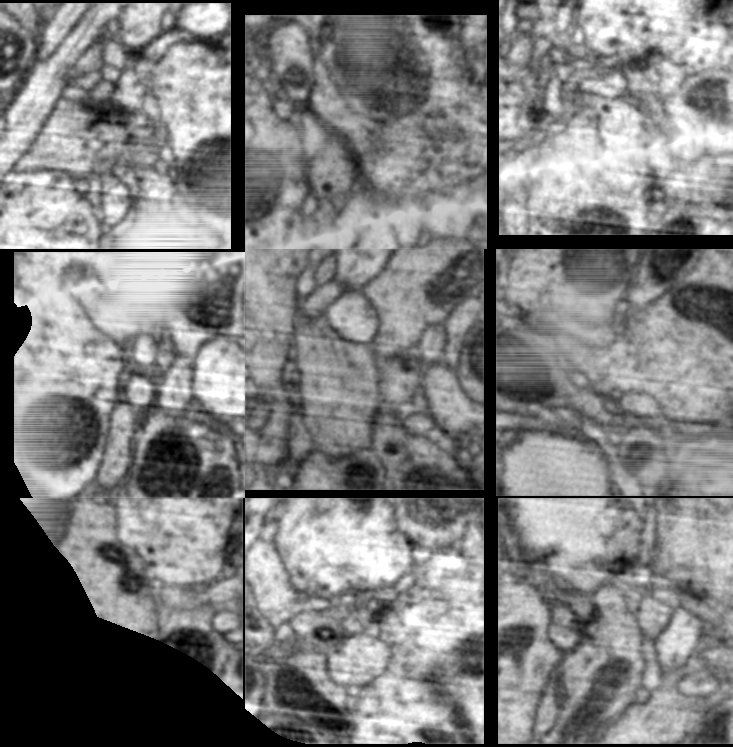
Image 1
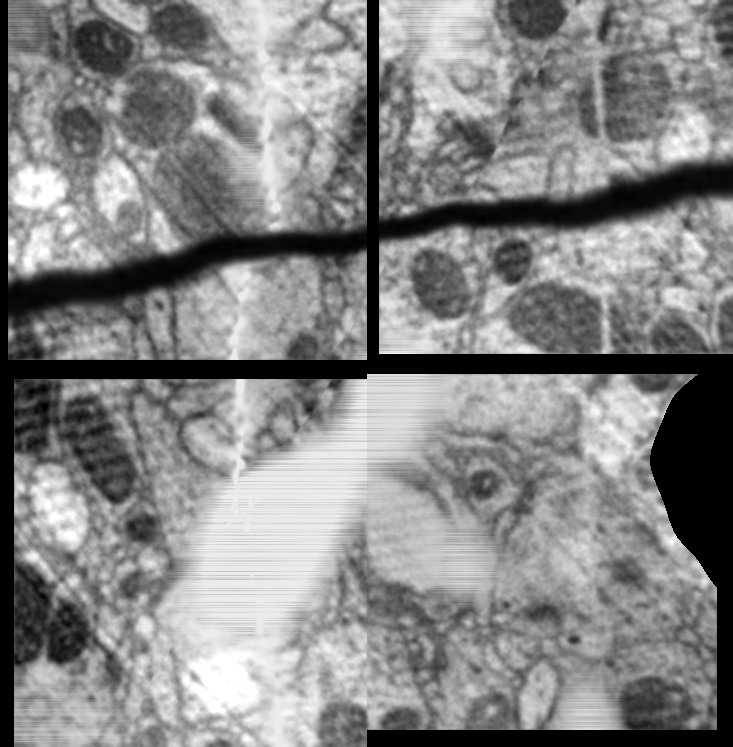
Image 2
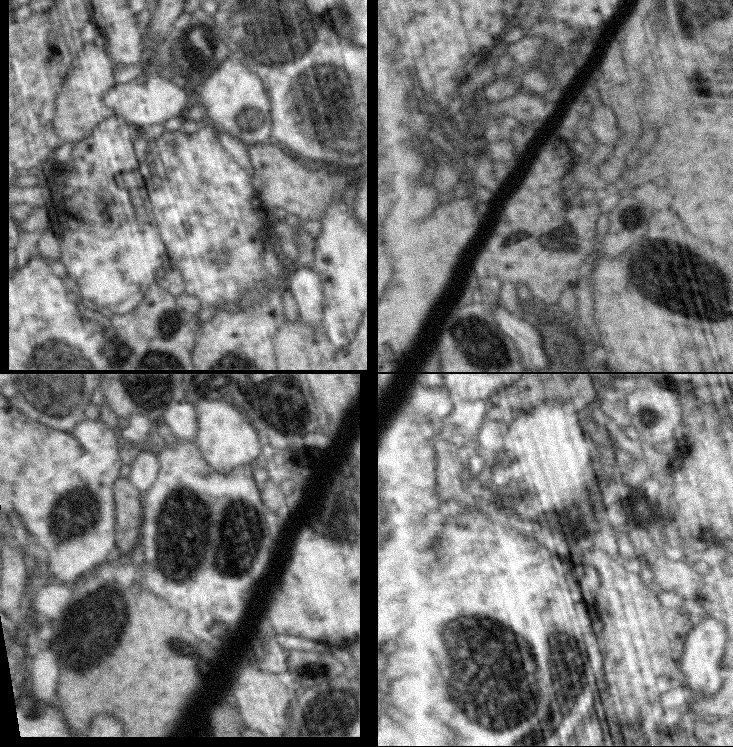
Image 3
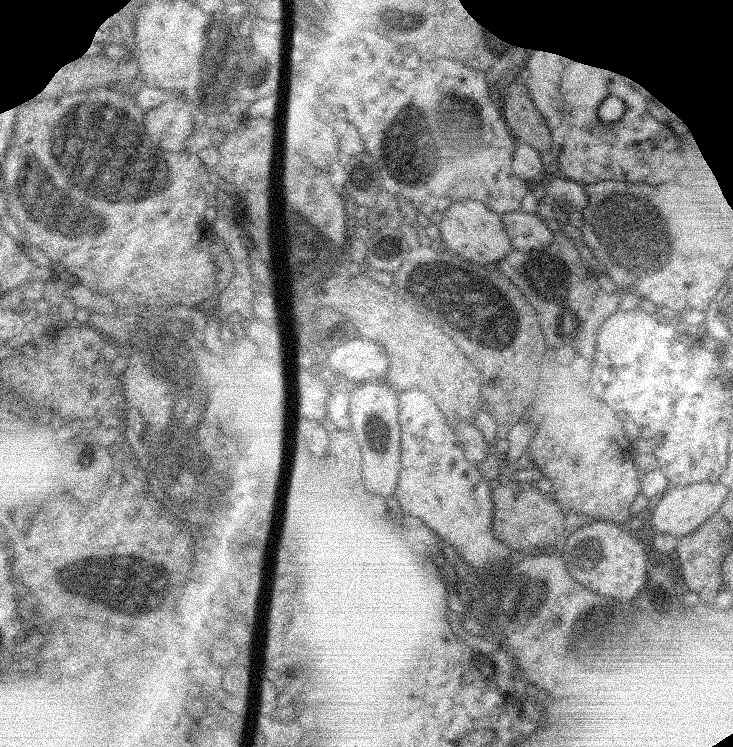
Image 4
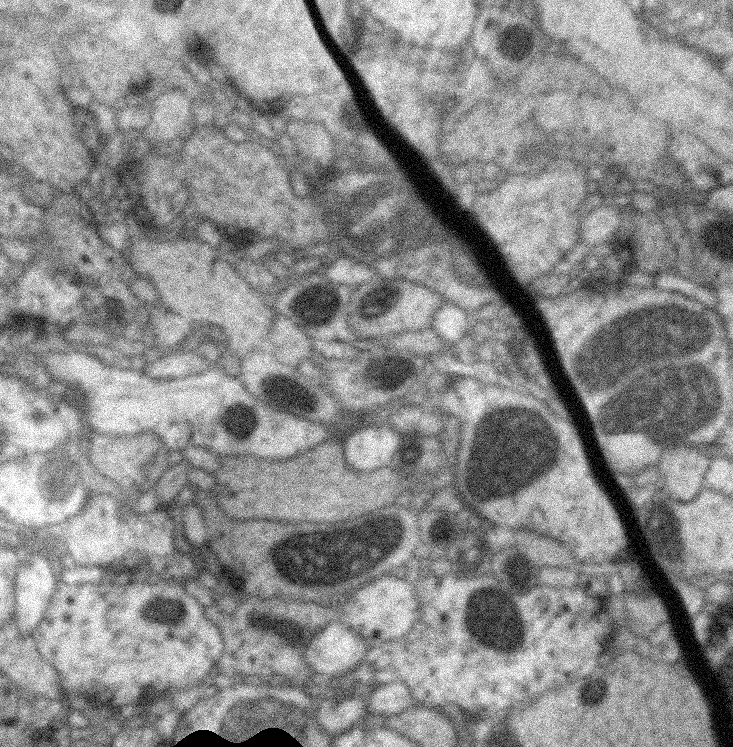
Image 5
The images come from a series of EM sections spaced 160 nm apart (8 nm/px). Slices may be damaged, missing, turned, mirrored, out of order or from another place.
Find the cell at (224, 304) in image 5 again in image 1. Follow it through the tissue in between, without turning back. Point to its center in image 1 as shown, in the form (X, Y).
(435, 266)

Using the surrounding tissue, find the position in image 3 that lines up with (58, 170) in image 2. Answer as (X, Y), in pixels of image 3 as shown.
(182, 87)

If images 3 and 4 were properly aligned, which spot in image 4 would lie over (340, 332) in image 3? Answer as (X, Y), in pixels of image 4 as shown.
(409, 402)

